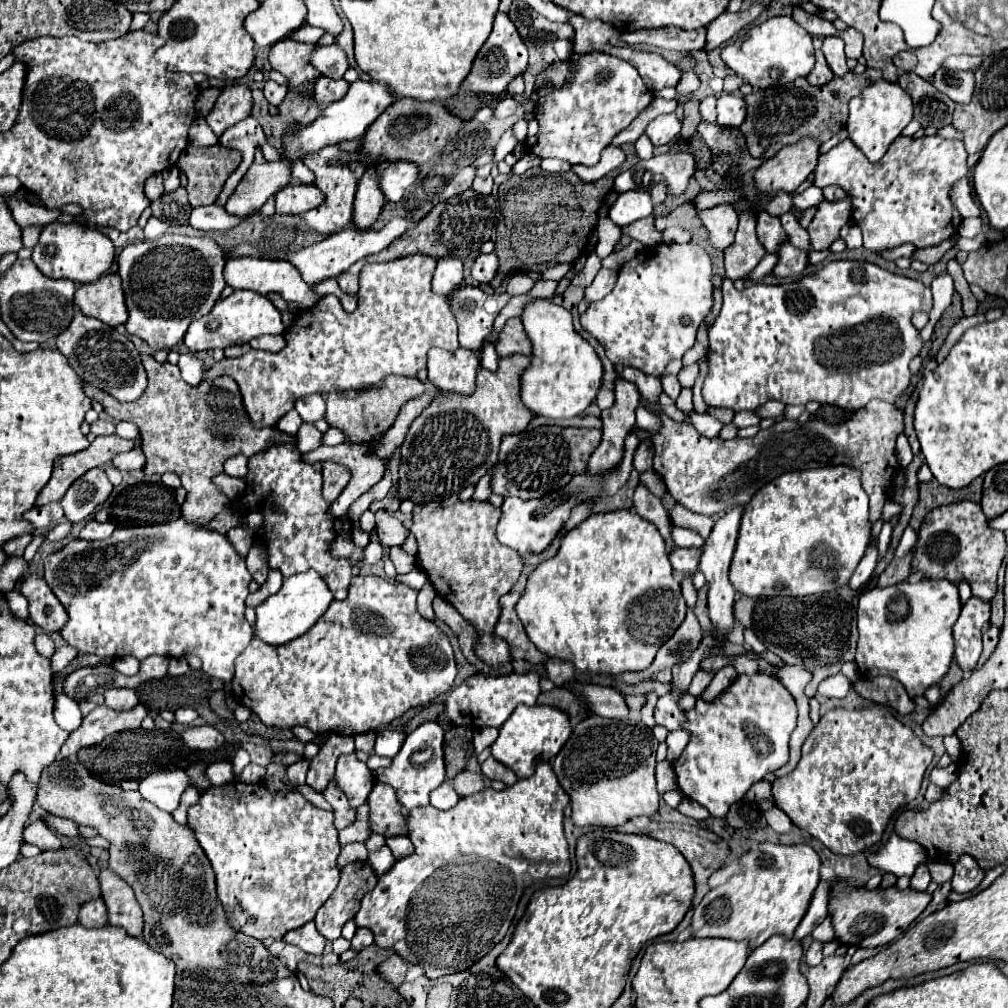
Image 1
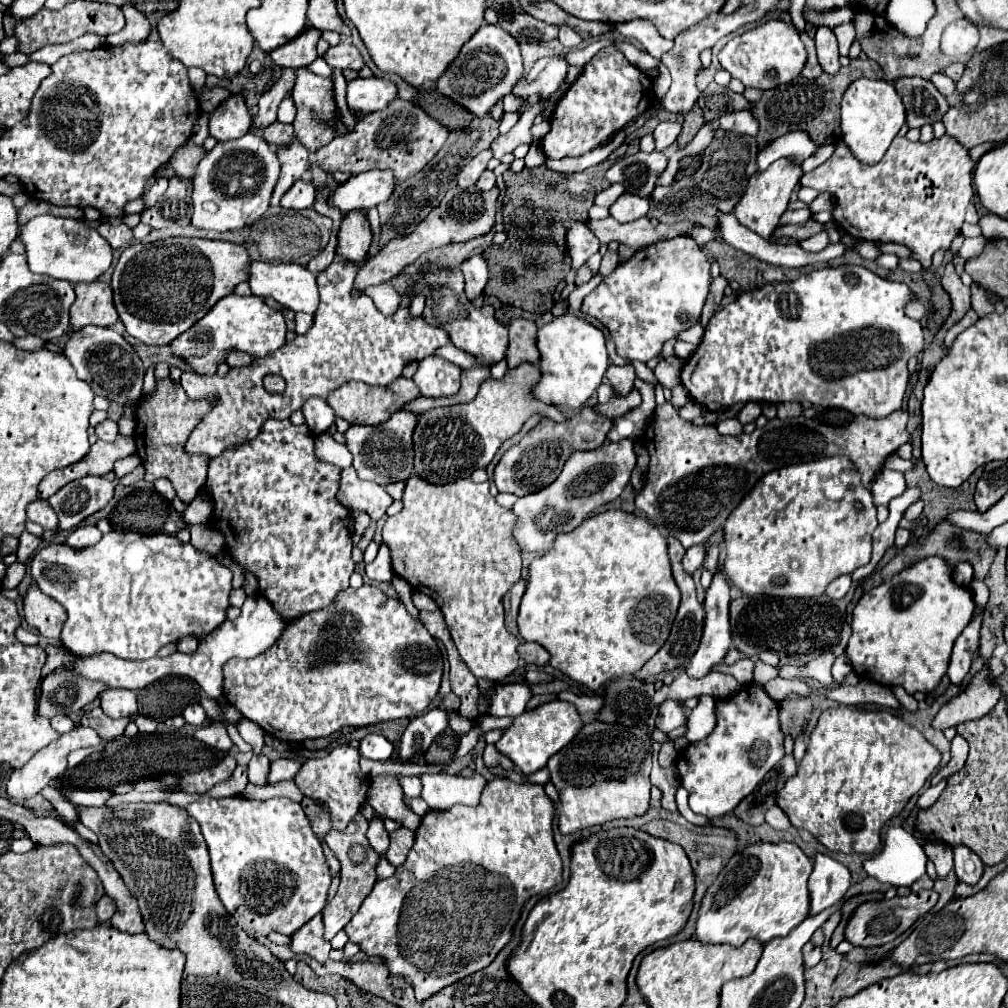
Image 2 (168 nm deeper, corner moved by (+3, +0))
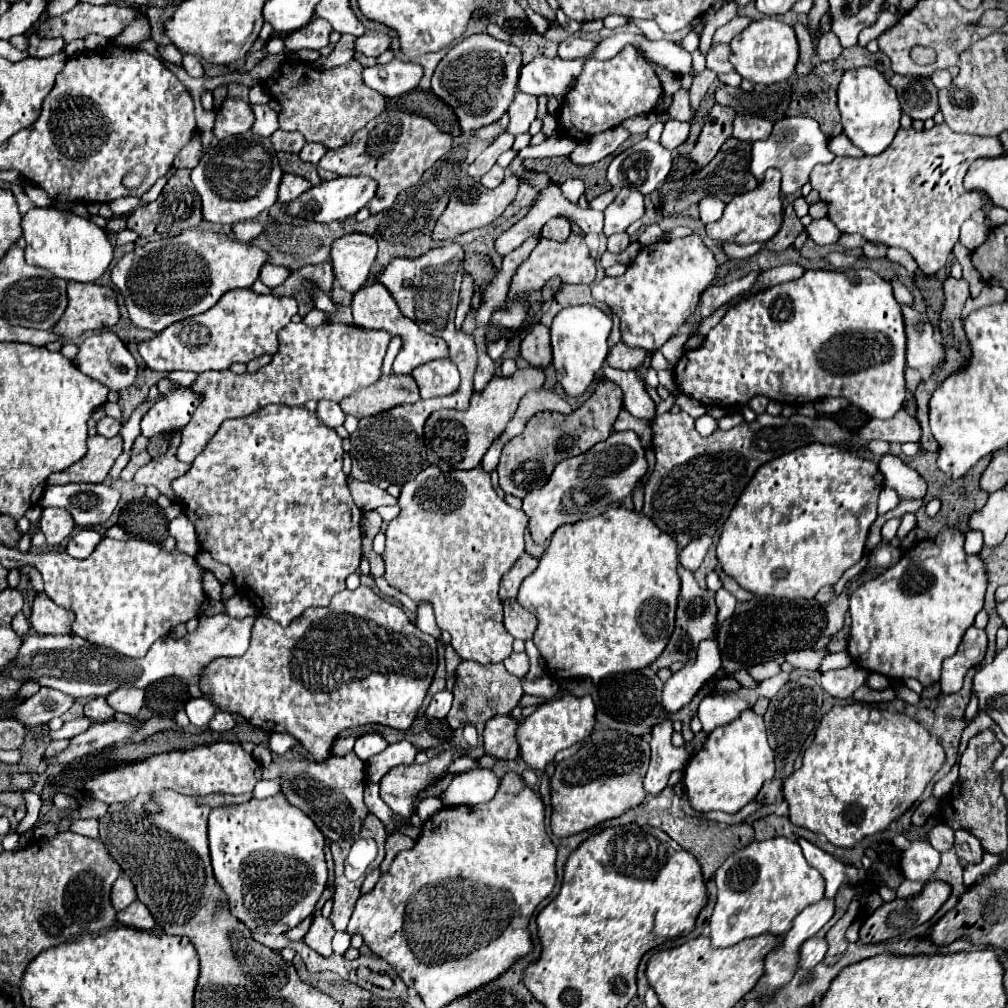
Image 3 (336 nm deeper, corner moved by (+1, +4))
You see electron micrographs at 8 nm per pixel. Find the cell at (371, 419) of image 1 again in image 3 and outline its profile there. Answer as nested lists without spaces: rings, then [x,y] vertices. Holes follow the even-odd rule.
[[[391,373],[387,377],[381,377],[381,381],[375,381],[373,385],[359,389],[349,399],[341,401],[341,409],[347,415],[355,415],[357,419],[361,419],[393,409],[407,401],[409,403],[419,401],[419,389],[415,379],[411,375]]]

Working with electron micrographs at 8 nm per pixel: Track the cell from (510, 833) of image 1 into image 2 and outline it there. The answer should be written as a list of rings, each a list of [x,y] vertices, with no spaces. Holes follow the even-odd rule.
[[[495,779],[489,781],[481,793],[481,801],[475,807],[467,807],[467,805],[455,805],[447,811],[429,811],[423,819],[421,825],[415,833],[415,845],[407,857],[407,861],[403,865],[399,865],[395,869],[395,875],[389,879],[381,879],[375,883],[373,891],[369,893],[369,897],[363,901],[363,905],[359,907],[359,911],[353,915],[353,919],[345,925],[345,933],[349,935],[349,941],[357,943],[367,955],[379,955],[385,959],[387,967],[391,969],[391,973],[401,975],[401,977],[409,977],[415,989],[415,997],[419,1001],[425,1001],[427,997],[431,997],[433,993],[437,993],[439,989],[487,967],[495,955],[509,943],[513,927],[521,915],[521,907],[525,905],[525,901],[537,893],[549,891],[555,885],[561,883],[561,871],[563,871],[563,863],[559,857],[559,851],[555,847],[555,839],[553,839],[553,817],[555,817],[555,805],[553,801],[547,797],[545,787],[539,783],[521,783],[521,785],[513,785],[513,787],[505,787],[505,779]]]

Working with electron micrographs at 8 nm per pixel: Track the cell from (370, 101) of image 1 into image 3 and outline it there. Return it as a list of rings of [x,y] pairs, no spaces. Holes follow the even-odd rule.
[[[393,59],[385,65],[367,67],[363,71],[363,81],[371,89],[383,93],[385,97],[399,97],[409,93],[419,85],[423,77],[423,67],[417,63],[407,63],[401,59]]]

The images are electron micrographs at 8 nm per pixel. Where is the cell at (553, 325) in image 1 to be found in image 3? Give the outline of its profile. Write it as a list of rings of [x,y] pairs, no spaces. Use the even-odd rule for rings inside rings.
[[[595,305],[567,307],[557,313],[551,325],[553,343],[553,365],[557,369],[557,381],[563,385],[567,395],[579,397],[591,385],[595,371],[605,363],[609,353],[607,337],[611,333],[611,317]]]

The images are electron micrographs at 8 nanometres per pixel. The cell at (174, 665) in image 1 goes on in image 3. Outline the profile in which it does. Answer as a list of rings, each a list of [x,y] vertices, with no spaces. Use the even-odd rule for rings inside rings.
[[[229,615],[201,617],[199,627],[193,633],[187,633],[183,639],[163,637],[153,643],[149,653],[141,659],[121,657],[119,653],[107,651],[105,647],[93,645],[77,635],[27,635],[21,643],[13,665],[9,665],[9,677],[27,683],[35,681],[41,687],[57,689],[75,699],[95,699],[107,697],[113,689],[119,687],[139,687],[145,689],[155,681],[169,677],[199,677],[201,669],[217,657],[239,657],[249,647],[251,627],[255,617],[233,619]]]

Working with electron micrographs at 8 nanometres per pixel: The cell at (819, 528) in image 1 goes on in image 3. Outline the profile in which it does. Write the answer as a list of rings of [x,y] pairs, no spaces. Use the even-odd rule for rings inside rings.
[[[813,443],[775,457],[757,469],[723,525],[717,543],[721,569],[743,589],[761,597],[813,599],[821,587],[835,585],[849,567],[861,561],[869,527],[877,519],[877,497],[883,485],[885,479],[877,463],[839,445]]]

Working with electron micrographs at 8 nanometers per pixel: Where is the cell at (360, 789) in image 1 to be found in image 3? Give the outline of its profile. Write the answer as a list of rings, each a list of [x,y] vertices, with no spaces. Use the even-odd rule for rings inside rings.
[[[351,751],[343,757],[329,757],[325,761],[283,761],[263,767],[263,779],[281,779],[281,793],[285,799],[303,809],[313,819],[317,829],[329,841],[357,839],[369,809],[363,803],[363,789],[367,783],[365,763]]]

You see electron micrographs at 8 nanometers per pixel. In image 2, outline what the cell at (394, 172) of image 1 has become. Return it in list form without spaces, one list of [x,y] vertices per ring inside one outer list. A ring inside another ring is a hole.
[[[365,171],[339,185],[331,195],[331,203],[343,213],[353,209],[371,209],[383,201],[389,201],[393,189],[395,177],[391,171]]]

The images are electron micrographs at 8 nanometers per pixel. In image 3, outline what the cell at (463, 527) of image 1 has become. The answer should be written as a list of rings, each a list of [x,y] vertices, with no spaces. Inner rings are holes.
[[[429,465],[401,487],[399,507],[399,515],[385,531],[387,547],[383,551],[383,561],[387,583],[415,603],[431,603],[439,629],[451,633],[451,645],[461,657],[483,665],[501,663],[513,651],[513,637],[503,627],[503,603],[497,591],[503,573],[507,573],[525,551],[527,515],[497,497],[489,473],[483,471],[481,465],[469,471],[441,471]]]

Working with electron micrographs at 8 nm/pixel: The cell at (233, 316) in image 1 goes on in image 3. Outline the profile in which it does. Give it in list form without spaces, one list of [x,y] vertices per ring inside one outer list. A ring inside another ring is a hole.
[[[235,289],[225,293],[221,301],[209,309],[209,313],[201,313],[201,317],[191,317],[189,321],[177,321],[163,329],[161,333],[153,335],[151,339],[139,341],[139,355],[143,357],[145,365],[155,371],[195,371],[203,373],[209,369],[229,369],[231,363],[249,363],[255,357],[265,353],[277,353],[277,333],[291,321],[297,313],[297,301],[293,297],[275,297],[275,295],[259,295],[251,289]]]

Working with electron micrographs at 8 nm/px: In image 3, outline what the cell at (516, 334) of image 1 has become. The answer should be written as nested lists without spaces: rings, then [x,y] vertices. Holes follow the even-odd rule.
[[[535,325],[527,337],[521,341],[521,357],[533,367],[547,367],[553,361],[551,337],[545,325]]]

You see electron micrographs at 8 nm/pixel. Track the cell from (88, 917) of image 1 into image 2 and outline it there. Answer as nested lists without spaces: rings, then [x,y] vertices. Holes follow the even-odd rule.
[[[103,895],[103,897],[97,901],[97,905],[95,905],[95,911],[97,911],[99,923],[105,923],[105,921],[109,921],[109,919],[113,917],[113,913],[115,913],[115,901],[113,901],[111,897]]]

